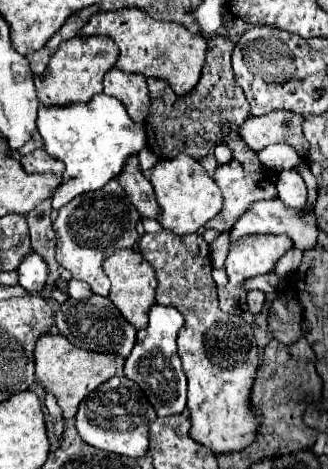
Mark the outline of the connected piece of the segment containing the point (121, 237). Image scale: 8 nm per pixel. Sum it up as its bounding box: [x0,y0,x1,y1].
[54,180,140,296]

